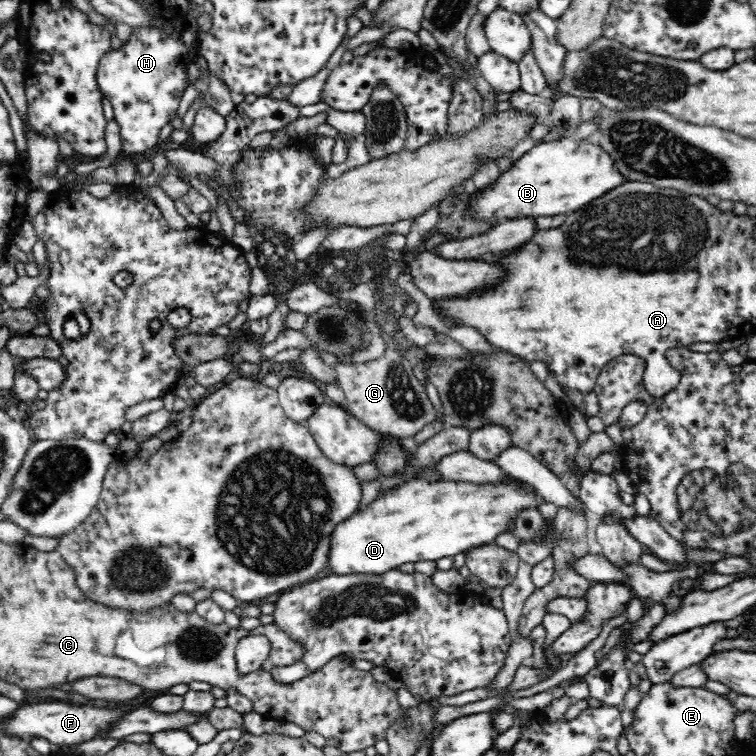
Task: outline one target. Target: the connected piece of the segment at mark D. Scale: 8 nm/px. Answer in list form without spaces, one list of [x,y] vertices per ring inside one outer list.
[[[412,479],[408,482],[400,483],[394,488],[386,488],[381,490],[378,496],[372,500],[372,502],[366,504],[362,509],[356,508],[356,512],[352,516],[348,516],[346,520],[342,520],[332,528],[332,534],[330,534],[330,540],[328,540],[328,564],[330,574],[332,575],[381,575],[389,570],[399,568],[402,564],[407,562],[420,562],[420,560],[435,560],[444,558],[446,556],[454,556],[458,552],[466,552],[470,548],[474,548],[483,544],[490,544],[496,536],[506,532],[508,530],[508,524],[511,524],[510,520],[518,514],[518,510],[522,508],[530,508],[532,506],[538,506],[536,501],[536,494],[528,494],[524,489],[516,487],[514,483],[498,483],[495,485],[479,485],[474,483],[454,482],[454,481],[440,481],[432,482],[424,479]]]

